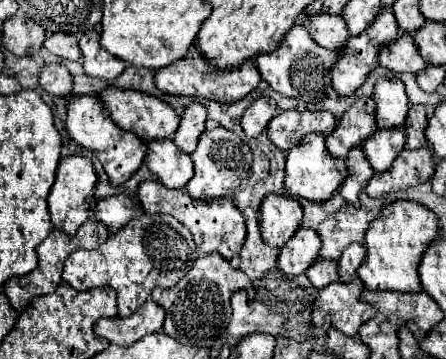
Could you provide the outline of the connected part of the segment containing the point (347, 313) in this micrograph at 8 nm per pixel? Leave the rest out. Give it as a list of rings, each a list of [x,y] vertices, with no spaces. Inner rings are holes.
[[[354,279],[352,283],[330,283],[318,293],[316,307],[312,311],[312,323],[322,325],[330,315],[332,327],[348,337],[358,335],[358,327],[376,315],[376,308],[361,301],[364,283]]]

